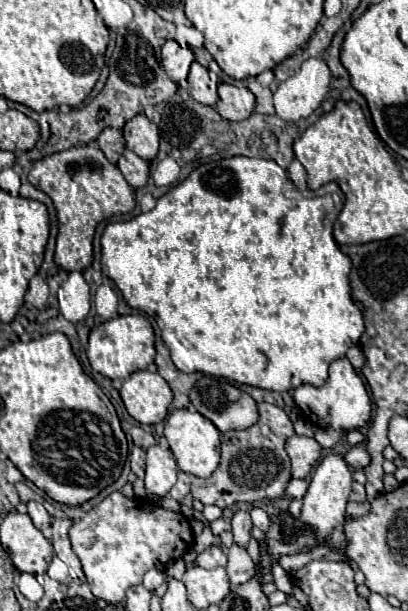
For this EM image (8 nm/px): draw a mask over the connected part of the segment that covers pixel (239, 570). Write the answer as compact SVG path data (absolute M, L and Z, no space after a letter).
M233 544L229 548L229 564L227 564L227 574L229 574L229 580L231 580L231 586L241 586L245 582L249 582L255 574L255 564L253 560L249 558L247 550L241 548L241 546L235 546Z

